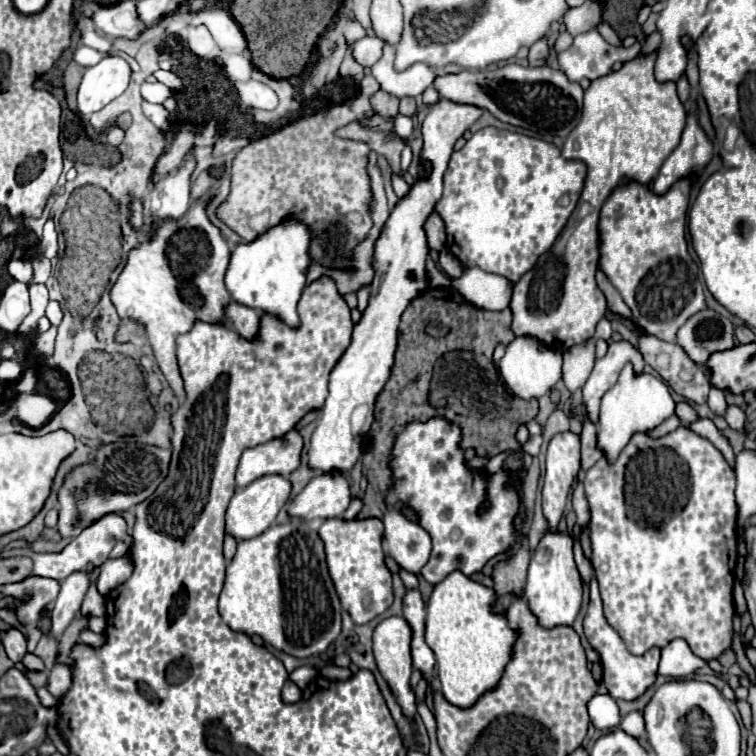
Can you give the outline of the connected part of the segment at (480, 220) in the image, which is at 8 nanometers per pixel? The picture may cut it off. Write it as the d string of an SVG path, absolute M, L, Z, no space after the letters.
M486 126L470 136L466 144L452 152L448 170L444 172L444 192L434 204L434 210L446 224L446 246L462 262L464 268L482 268L484 272L500 274L510 282L518 282L544 250L550 250L556 236L568 222L580 190L584 186L586 166L576 160L564 160L560 148L540 138L530 138L510 130Z

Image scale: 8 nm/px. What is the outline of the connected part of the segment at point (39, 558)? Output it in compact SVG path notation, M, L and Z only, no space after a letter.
M108 514L108 518L100 518L100 522L92 524L88 530L84 530L84 534L76 536L62 552L58 552L58 554L32 554L32 560L34 560L32 576L42 576L42 578L52 578L52 580L62 582L72 572L98 568L108 560L108 554L112 552L114 544L124 538L126 538L124 518L118 514Z

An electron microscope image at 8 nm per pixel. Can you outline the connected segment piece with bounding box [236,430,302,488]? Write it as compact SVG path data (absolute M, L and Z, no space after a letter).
M296 430L288 432L284 440L270 440L256 448L246 448L236 470L236 486L244 488L266 474L288 478L300 466L300 452L302 438Z

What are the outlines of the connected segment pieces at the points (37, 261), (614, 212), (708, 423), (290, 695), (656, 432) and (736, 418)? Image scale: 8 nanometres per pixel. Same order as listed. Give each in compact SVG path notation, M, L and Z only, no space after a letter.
M36 256L34 258L34 270L36 270L34 280L28 286L38 284L38 282L46 282L48 276L50 276L50 272L52 272L52 264L50 264L50 260L46 256Z
M684 178L676 182L664 196L656 196L648 186L630 182L628 186L618 186L600 214L600 268L620 292L622 300L632 312L632 318L650 334L664 342L676 340L676 330L696 312L706 308L704 302L704 282L700 278L700 268L692 262L686 244L686 210L688 210L688 186L690 180Z
M698 418L696 422L690 424L690 430L696 432L696 434L700 434L700 436L704 436L704 438L708 438L708 440L724 454L726 462L728 462L730 466L734 466L734 452L732 452L732 446L730 446L728 438L724 438L722 432L714 426L712 420L708 420L708 418Z
M286 680L284 690L282 690L282 698L284 698L284 702L288 702L288 704L298 702L298 700L300 700L300 688L298 688L292 680Z
M670 416L670 418L666 418L660 426L656 426L656 428L652 428L652 430L648 430L648 434L650 434L652 438L660 438L660 436L664 436L664 434L668 434L668 432L676 430L678 426L682 426L680 418L678 418L678 416Z
M730 404L730 406L726 408L726 412L724 412L724 418L726 418L726 422L728 422L728 426L730 426L730 428L734 428L734 430L744 428L746 416L744 416L744 410L742 410L740 406Z

